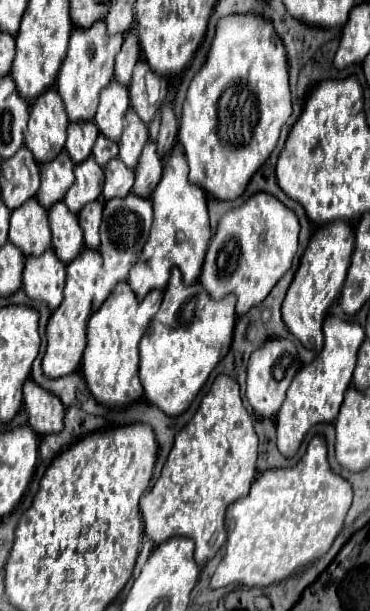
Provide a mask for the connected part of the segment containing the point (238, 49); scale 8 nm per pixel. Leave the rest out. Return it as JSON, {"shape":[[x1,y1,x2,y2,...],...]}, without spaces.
{"shape":[[225,16,217,24,213,46,203,68,195,74,179,124,179,142,189,162,189,178,217,200,235,200,247,188,251,176,267,162,277,146,281,126,291,116,291,92,287,56,273,24,259,16]]}

